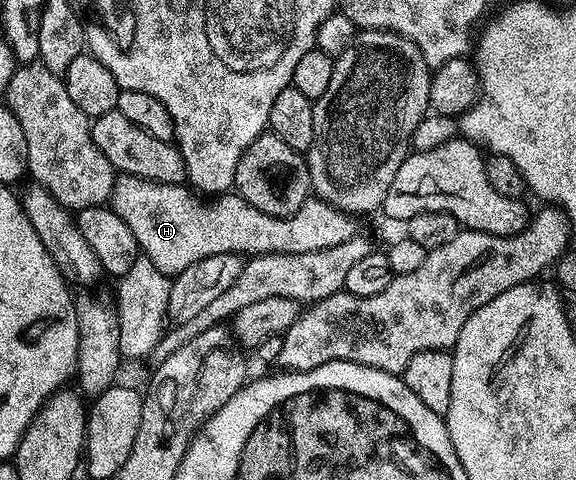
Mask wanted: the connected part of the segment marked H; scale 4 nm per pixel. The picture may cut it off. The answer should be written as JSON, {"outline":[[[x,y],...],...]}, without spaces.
{"outline":[[[117,175],[113,186],[111,206],[123,221],[127,221],[127,229],[135,233],[135,241],[138,248],[151,262],[162,271],[163,274],[174,277],[187,269],[192,262],[201,261],[213,254],[235,254],[240,257],[252,257],[255,255],[270,255],[271,253],[311,253],[315,249],[331,249],[331,245],[343,245],[345,241],[351,241],[358,234],[359,227],[352,214],[341,210],[340,207],[328,203],[326,199],[310,197],[299,205],[299,209],[293,215],[287,217],[271,217],[255,205],[248,203],[236,193],[227,193],[214,200],[215,205],[210,208],[201,204],[188,186],[176,183],[152,183],[146,179],[140,179],[134,175]]]}

